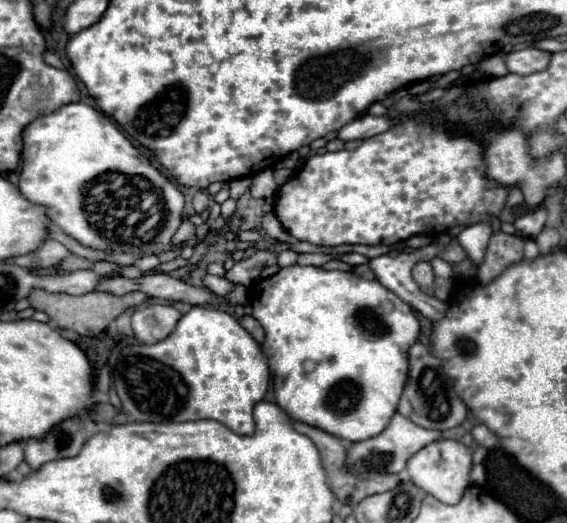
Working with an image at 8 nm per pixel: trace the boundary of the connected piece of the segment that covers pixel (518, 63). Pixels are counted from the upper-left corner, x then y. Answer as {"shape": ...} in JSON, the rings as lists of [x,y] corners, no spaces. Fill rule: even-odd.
{"shape":[[[529,47],[529,49],[519,49],[519,51],[511,51],[505,55],[505,65],[509,69],[509,73],[517,73],[517,75],[529,75],[535,71],[543,71],[547,69],[551,59],[551,53]]]}

